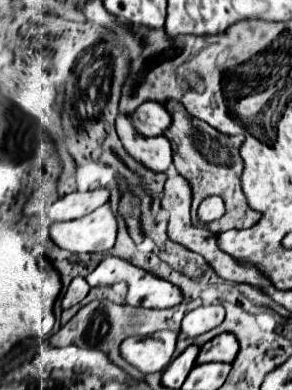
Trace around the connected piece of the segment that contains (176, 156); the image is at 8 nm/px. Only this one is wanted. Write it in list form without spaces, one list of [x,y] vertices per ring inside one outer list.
[[[165,101],[163,105],[167,107],[167,111],[171,111],[171,127],[167,127],[167,131],[163,135],[171,141],[173,165],[191,183],[191,193],[193,193],[191,221],[195,225],[201,225],[201,221],[195,215],[201,199],[205,199],[209,195],[219,195],[225,201],[227,211],[221,219],[205,225],[211,233],[219,235],[229,229],[247,229],[247,227],[255,225],[259,221],[259,213],[249,209],[247,199],[243,197],[243,191],[241,191],[241,181],[239,181],[239,175],[243,171],[243,161],[239,157],[239,147],[243,143],[243,135],[223,135],[223,133],[215,131],[207,123],[187,115],[187,111],[183,109],[181,103]]]

